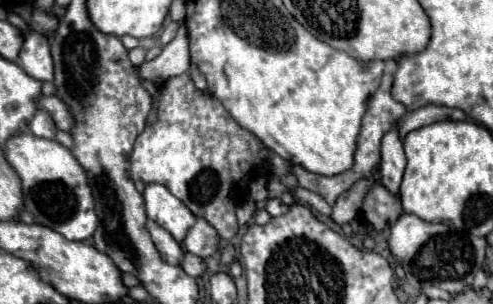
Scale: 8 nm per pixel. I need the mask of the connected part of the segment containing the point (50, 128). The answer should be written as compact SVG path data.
M45 111L35 113L35 117L29 123L29 129L33 135L43 137L43 139L55 139L55 133L57 133L53 119L49 119L49 115L45 115Z

